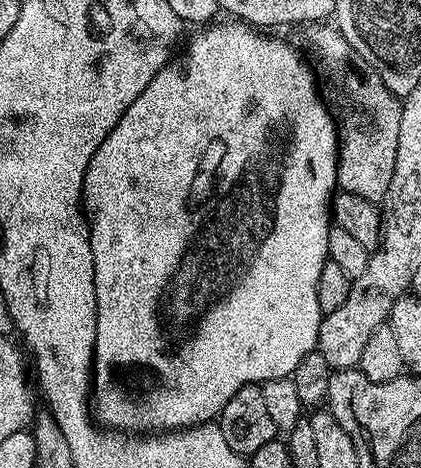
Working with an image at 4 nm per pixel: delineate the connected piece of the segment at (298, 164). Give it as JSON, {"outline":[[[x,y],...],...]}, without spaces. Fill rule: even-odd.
{"outline":[[[227,22],[231,24],[212,23],[204,27],[191,40],[184,56],[176,55],[168,60],[167,65],[141,90],[141,98],[125,110],[121,122],[113,126],[113,130],[97,146],[89,166],[85,170],[83,183],[83,207],[87,213],[87,222],[91,230],[91,249],[93,250],[93,270],[95,271],[95,289],[97,290],[97,334],[95,335],[95,363],[93,365],[93,380],[96,385],[107,384],[107,424],[111,430],[118,430],[124,434],[162,434],[173,432],[181,428],[193,428],[196,424],[214,421],[222,412],[225,402],[237,394],[247,384],[262,385],[264,380],[290,377],[295,371],[297,362],[305,358],[305,354],[316,351],[319,343],[319,327],[323,321],[324,312],[317,302],[317,282],[321,278],[321,270],[327,264],[327,247],[329,246],[329,230],[333,227],[333,193],[337,188],[339,178],[339,133],[337,120],[330,107],[323,108],[323,100],[315,93],[315,76],[311,68],[303,64],[303,56],[291,44],[278,40],[278,35],[268,34],[252,25],[242,22]]]}

